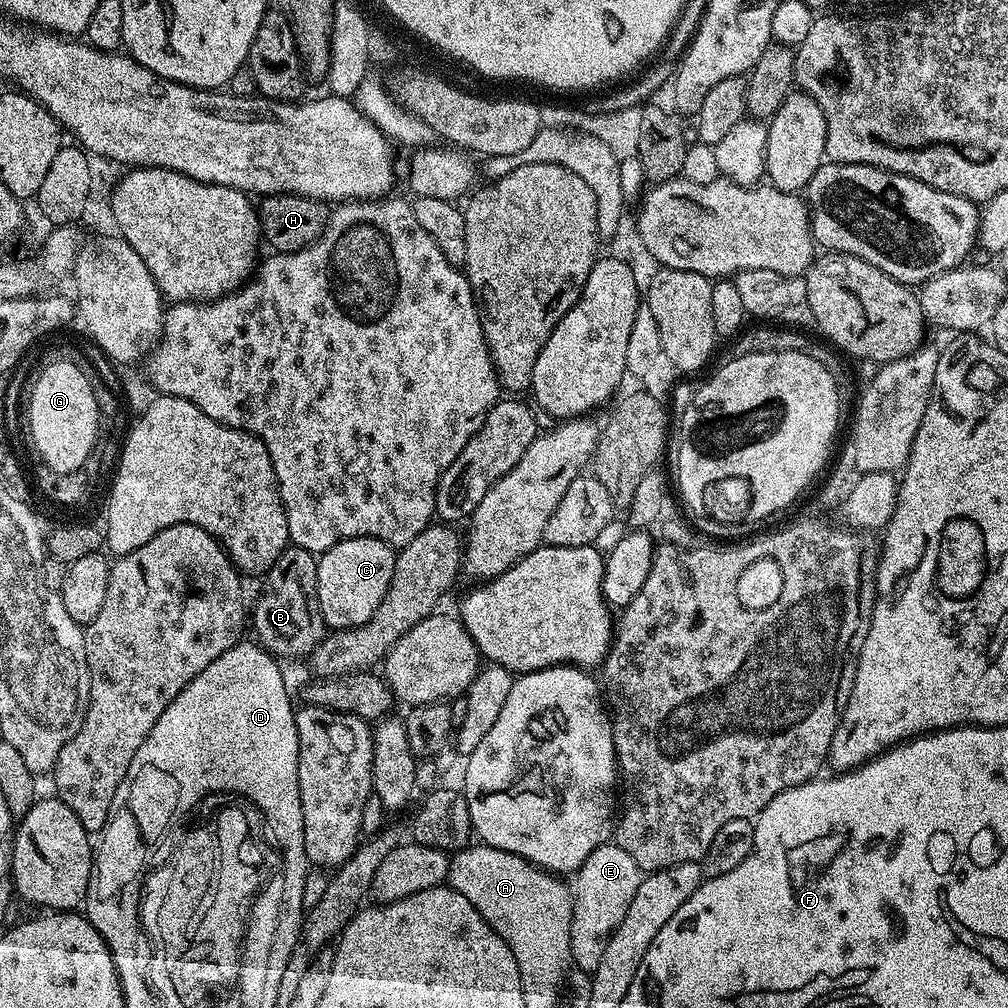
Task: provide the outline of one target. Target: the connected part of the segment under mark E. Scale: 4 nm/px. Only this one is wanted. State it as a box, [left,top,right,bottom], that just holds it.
[571,842,642,974]

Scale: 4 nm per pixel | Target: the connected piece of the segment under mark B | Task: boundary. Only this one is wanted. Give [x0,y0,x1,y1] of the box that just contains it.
[250,546,326,660]

